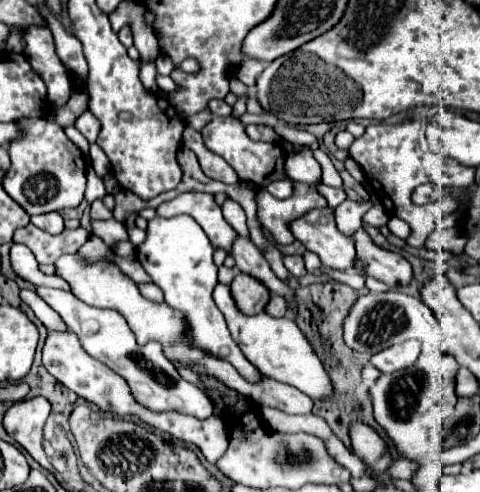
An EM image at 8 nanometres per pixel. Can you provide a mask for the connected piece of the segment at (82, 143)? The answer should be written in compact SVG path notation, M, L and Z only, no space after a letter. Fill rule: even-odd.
M71 125L69 127L66 127L64 129L65 134L67 137L81 150L84 156L87 159L89 159L89 142L83 135L77 130L77 128L74 125Z

